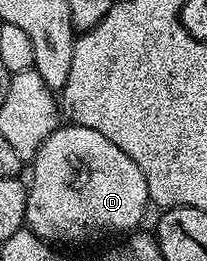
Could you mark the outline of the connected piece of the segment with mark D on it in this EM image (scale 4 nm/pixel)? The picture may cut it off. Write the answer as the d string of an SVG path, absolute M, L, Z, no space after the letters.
M64 123L57 127L42 143L35 157L31 158L32 181L28 185L28 202L24 220L27 228L38 234L43 241L60 243L56 241L80 241L91 233L120 233L128 235L141 228L140 220L144 212L150 209L148 188L138 163L114 147L106 135L101 135L90 127Z

